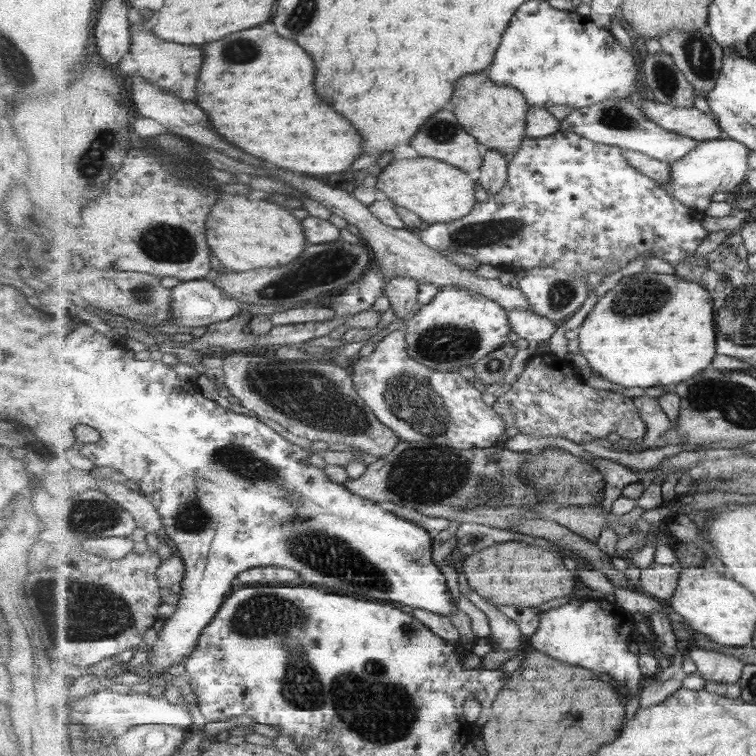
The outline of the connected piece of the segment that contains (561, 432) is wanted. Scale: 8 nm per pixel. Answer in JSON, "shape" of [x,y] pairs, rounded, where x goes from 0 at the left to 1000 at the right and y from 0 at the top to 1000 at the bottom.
{"shape":[[[725,466],[710,467],[697,479],[693,491],[685,496],[669,520],[657,526],[652,540],[667,553],[672,565],[683,565],[687,573],[709,578],[746,578],[766,589],[770,585],[787,583],[788,579],[802,581],[808,571],[813,571],[819,578],[848,583],[857,566],[837,526],[806,516],[786,515],[774,507],[766,488],[751,474],[742,476]]]}

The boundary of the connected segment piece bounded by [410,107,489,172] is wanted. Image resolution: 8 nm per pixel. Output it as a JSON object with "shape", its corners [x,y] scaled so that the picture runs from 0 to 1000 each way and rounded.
{"shape":[[[598,142],[589,143],[570,153],[556,169],[554,176],[542,188],[544,194],[553,202],[554,208],[585,212],[591,217],[603,218],[604,222],[615,228],[638,221],[640,206],[647,197],[640,190],[634,189],[630,180],[614,171]]]}

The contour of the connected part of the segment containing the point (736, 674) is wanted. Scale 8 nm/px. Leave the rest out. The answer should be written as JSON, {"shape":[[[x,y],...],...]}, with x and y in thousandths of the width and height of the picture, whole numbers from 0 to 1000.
{"shape":[[[921,856],[911,868],[922,881],[922,889],[934,901],[948,901],[956,905],[976,903],[984,893],[985,877],[971,868]]]}

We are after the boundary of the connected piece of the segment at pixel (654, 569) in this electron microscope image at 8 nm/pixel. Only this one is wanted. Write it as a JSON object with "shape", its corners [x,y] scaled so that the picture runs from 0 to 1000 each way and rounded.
{"shape":[[[862,745],[848,754],[845,771],[849,783],[885,796],[893,788],[899,762],[899,757],[888,747]]]}

